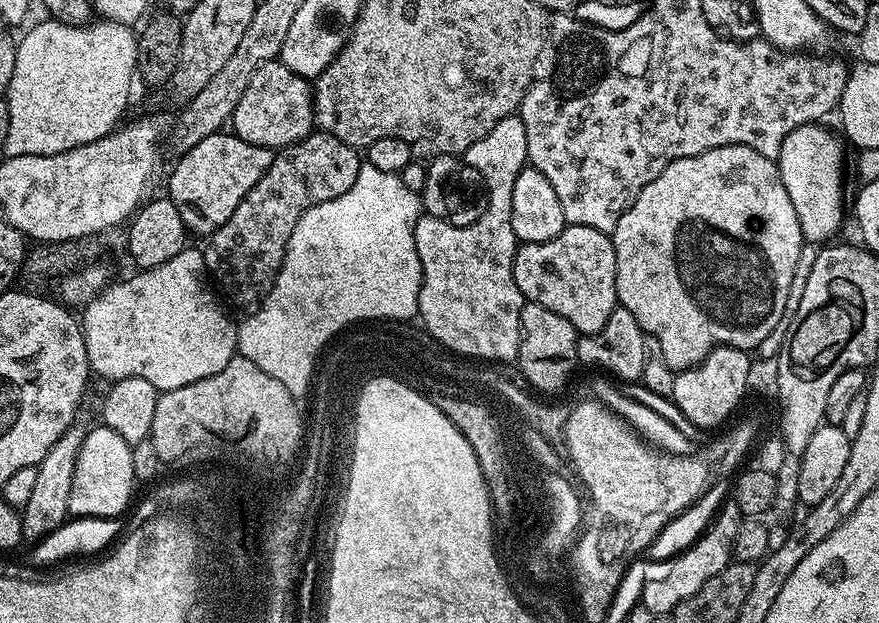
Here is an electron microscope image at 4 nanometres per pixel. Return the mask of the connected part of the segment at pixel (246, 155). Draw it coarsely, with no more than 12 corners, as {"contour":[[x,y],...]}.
{"contour":[[221,130],[187,149],[167,199],[211,237],[270,170],[271,148]]}

